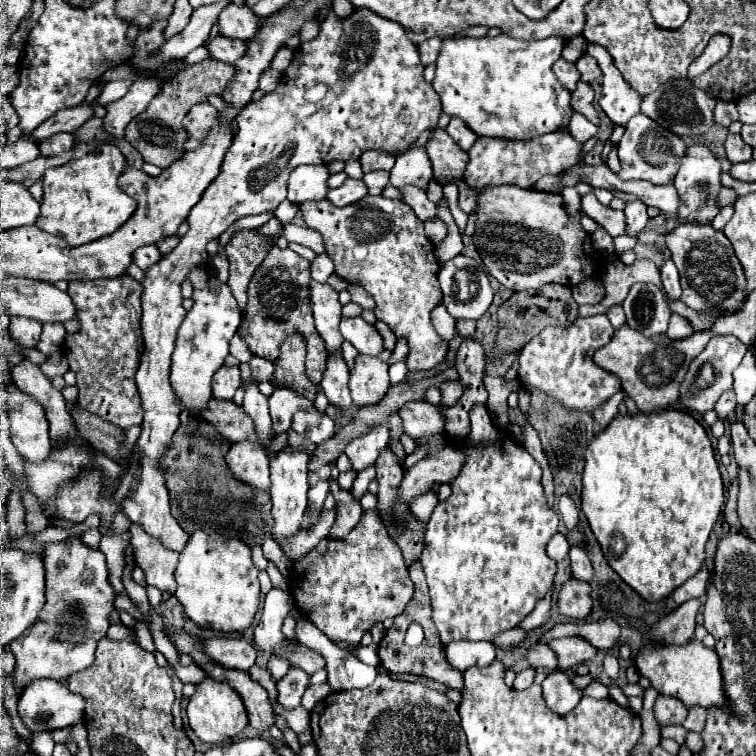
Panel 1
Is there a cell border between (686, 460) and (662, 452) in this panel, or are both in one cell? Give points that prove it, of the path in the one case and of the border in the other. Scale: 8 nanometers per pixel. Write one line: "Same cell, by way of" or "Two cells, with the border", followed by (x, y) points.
Same cell, by way of (682, 451), (662, 450)

